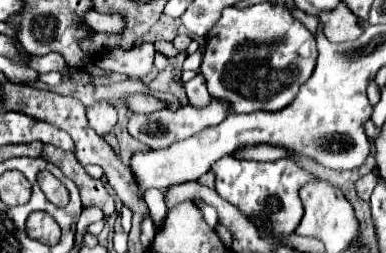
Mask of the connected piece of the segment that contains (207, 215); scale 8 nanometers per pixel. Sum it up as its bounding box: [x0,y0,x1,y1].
[194,198,218,229]

